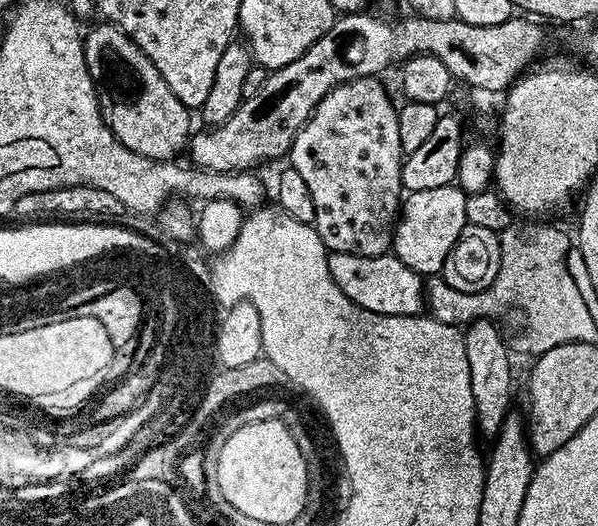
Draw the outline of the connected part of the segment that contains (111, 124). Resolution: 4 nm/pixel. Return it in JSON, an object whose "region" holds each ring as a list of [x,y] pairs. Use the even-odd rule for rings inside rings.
{"region":[[[101,24],[85,35],[88,72],[98,92],[102,118],[124,148],[153,162],[169,162],[187,149],[192,137],[191,107],[176,100],[176,92],[164,84],[164,76],[156,72],[156,64],[140,52],[140,48],[118,26]]]}

